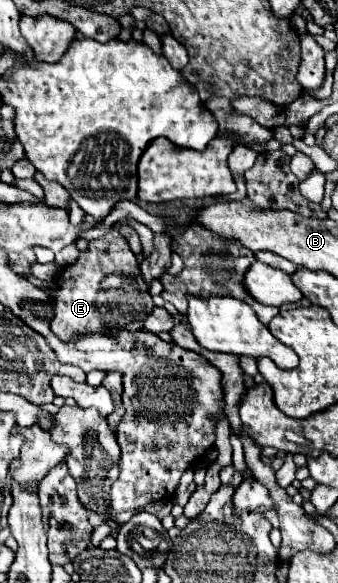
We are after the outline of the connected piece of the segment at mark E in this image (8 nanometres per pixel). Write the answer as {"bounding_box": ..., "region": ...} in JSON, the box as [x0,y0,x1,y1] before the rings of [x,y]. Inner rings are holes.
{"bounding_box":[51,227,153,343],"region":[[[113,227],[109,231],[107,237],[101,239],[93,239],[89,241],[85,251],[79,251],[79,259],[73,265],[67,265],[61,275],[59,275],[59,293],[55,295],[55,319],[51,321],[51,331],[63,341],[63,343],[71,343],[73,339],[81,337],[81,335],[93,335],[93,333],[107,333],[107,335],[115,335],[123,329],[129,331],[141,331],[143,329],[143,321],[147,319],[147,315],[153,309],[153,299],[149,295],[149,286],[141,279],[139,273],[139,261],[133,255],[133,251],[129,249],[129,245],[121,239],[119,227]],[[109,277],[115,279],[129,279],[135,287],[105,287],[101,281],[109,281]]]}

